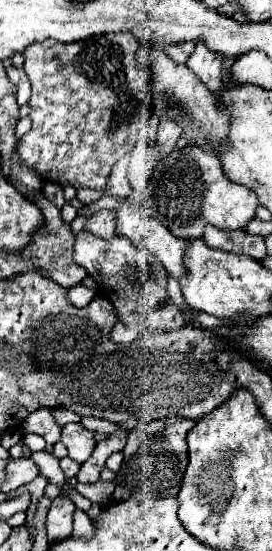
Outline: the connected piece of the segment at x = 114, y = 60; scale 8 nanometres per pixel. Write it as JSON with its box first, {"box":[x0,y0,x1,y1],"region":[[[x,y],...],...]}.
{"box":[18,34,152,190],"region":[[[104,34],[70,44],[58,40],[44,40],[26,46],[24,70],[32,84],[30,118],[32,130],[18,140],[18,154],[22,164],[34,168],[46,182],[60,186],[104,190],[112,166],[136,144],[140,122],[152,114],[144,110],[150,104],[150,66],[138,62],[136,52],[140,42],[132,34]]]}

